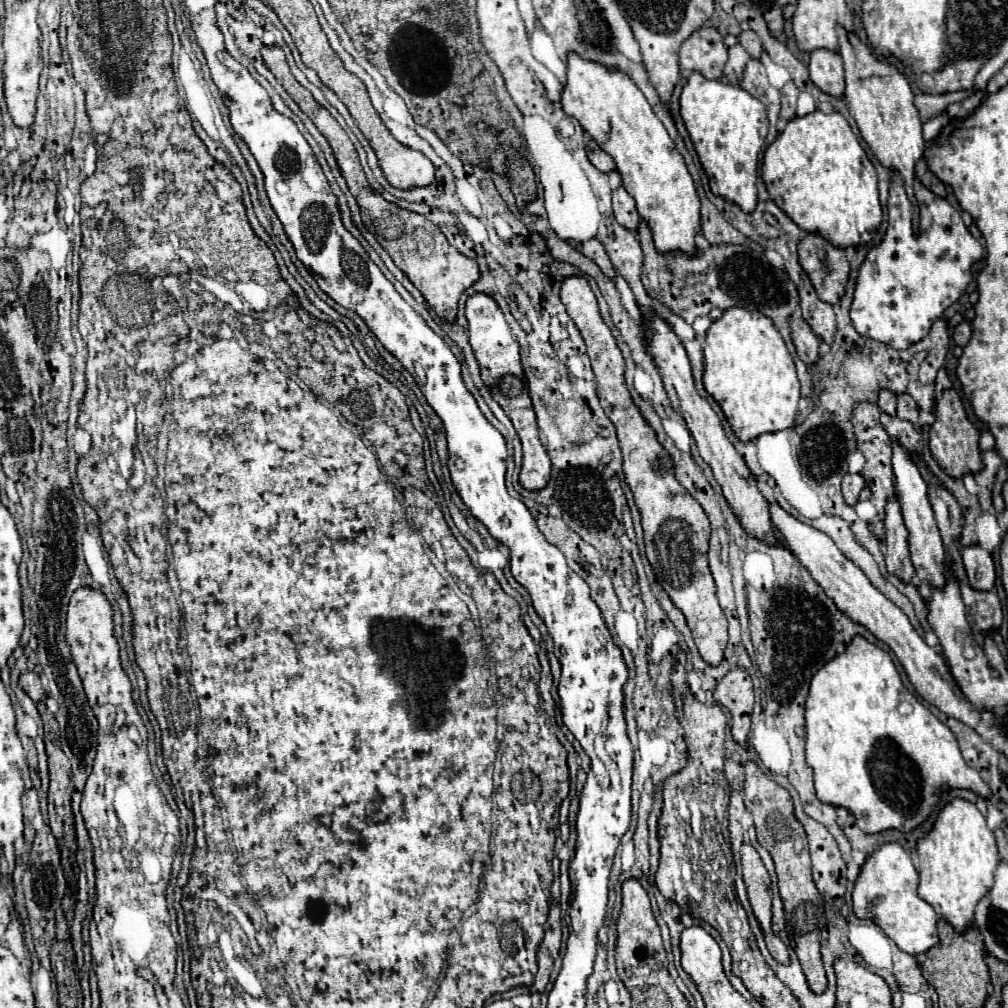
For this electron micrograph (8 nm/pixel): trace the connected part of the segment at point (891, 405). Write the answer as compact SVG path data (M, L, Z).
M881 390L879 394L879 410L889 414L889 416L895 416L895 394L889 392L889 390Z

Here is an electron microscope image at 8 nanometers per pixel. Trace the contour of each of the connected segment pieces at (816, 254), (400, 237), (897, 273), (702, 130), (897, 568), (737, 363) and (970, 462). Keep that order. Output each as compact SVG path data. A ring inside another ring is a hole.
M805 234L799 244L799 262L811 278L817 296L829 304L837 304L849 280L845 250L831 246L817 234Z
M265 46L261 48L261 56L265 66L273 72L273 76L277 78L277 82L285 88L285 92L297 102L297 106L311 118L311 122L317 126L317 130L329 140L331 148L333 148L333 156L339 162L339 170L351 190L351 194L355 196L359 208L361 208L361 220L365 224L365 228L377 238L377 242L383 244L383 248L389 252L389 256L393 258L395 266L401 268L405 272L405 276L415 284L415 288L425 296L425 300L429 302L429 306L435 310L435 314L445 320L445 322L455 322L457 318L457 302L463 290L467 290L477 278L479 278L479 268L477 262L463 256L457 248L453 248L447 238L443 236L443 232L429 222L425 216L403 210L391 202L387 202L381 194L373 192L371 186L365 180L365 174L359 166L359 158L357 152L351 144L351 140L347 138L347 134L341 130L341 126L335 122L335 118L321 108L309 90L305 90L291 74L285 54L279 46Z
M891 172L893 184L889 190L889 228L887 236L879 246L869 250L865 262L861 264L855 294L853 294L853 304L851 304L851 320L855 330L861 336L873 338L877 342L883 342L891 348L909 348L911 344L923 340L931 324L943 316L943 312L959 300L959 296L965 292L969 280L971 280L971 266L983 258L983 246L969 234L965 228L959 212L943 198L935 196L933 192L927 190L923 184L917 182L917 198L921 206L921 236L913 234L911 228L911 202L907 200L907 194L903 190L901 178L897 172Z
M693 72L681 92L681 116L709 176L711 192L737 204L743 212L753 212L757 206L757 158L769 130L765 106L741 86L707 80Z
M897 500L889 502L885 508L885 562L887 572L897 576L901 582L911 582L915 576L915 568L909 560L907 548L907 530L901 516L901 506Z
M745 308L725 310L723 316L707 330L703 352L705 390L721 406L727 422L741 442L755 440L767 432L787 430L795 424L801 398L799 378L781 334L767 316Z
M945 390L935 404L935 424L929 430L929 448L933 458L945 470L947 476L963 478L965 474L975 474L983 468L981 450L979 450L979 432L967 420L967 414L955 390Z

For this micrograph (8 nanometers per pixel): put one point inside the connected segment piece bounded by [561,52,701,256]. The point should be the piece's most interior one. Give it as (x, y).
(609, 107)

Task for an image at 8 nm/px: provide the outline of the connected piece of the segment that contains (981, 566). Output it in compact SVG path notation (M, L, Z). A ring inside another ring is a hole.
M979 546L963 548L963 564L967 570L969 586L977 590L991 590L997 578L991 554Z

